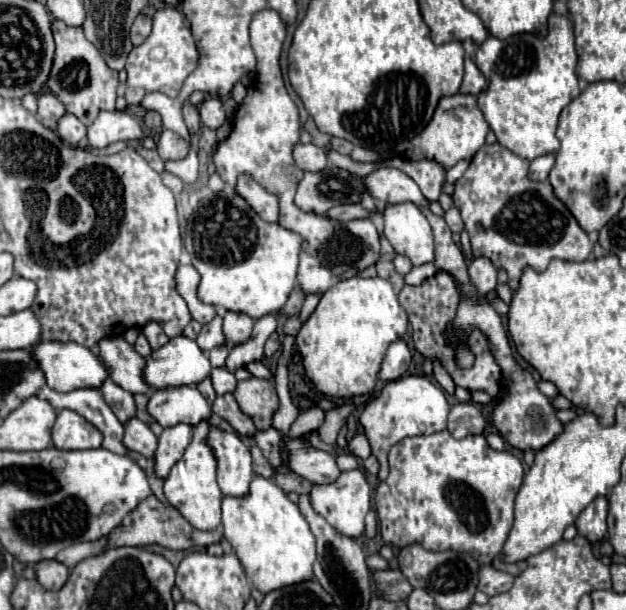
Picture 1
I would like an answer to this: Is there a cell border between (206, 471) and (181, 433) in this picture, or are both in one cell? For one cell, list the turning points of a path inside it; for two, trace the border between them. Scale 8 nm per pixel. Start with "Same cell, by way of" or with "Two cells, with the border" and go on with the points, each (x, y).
Two cells, with the border (164, 480), (168, 479), (172, 466), (180, 460), (188, 444), (192, 441), (193, 427)

